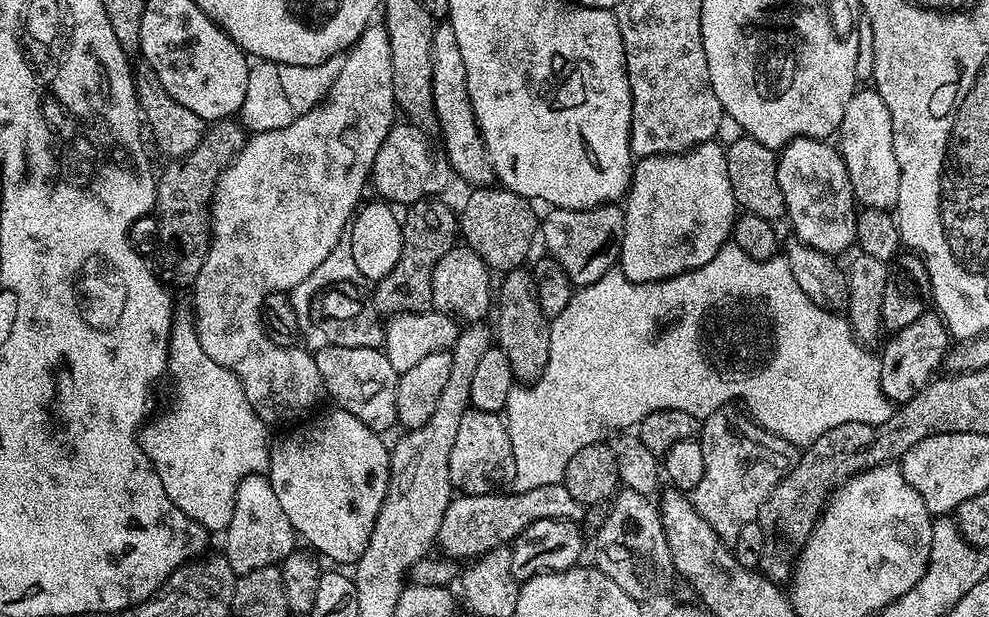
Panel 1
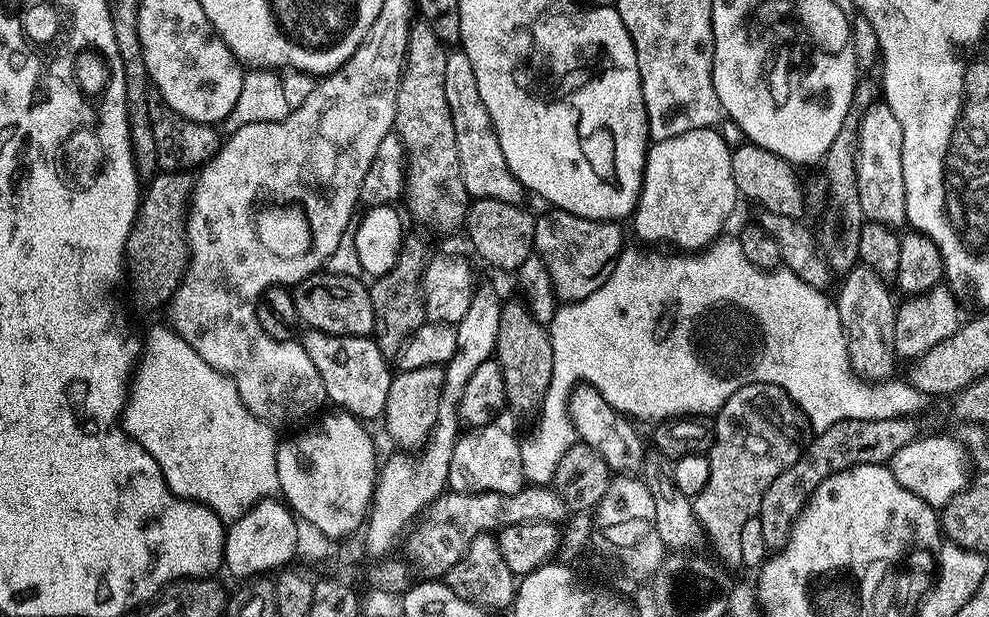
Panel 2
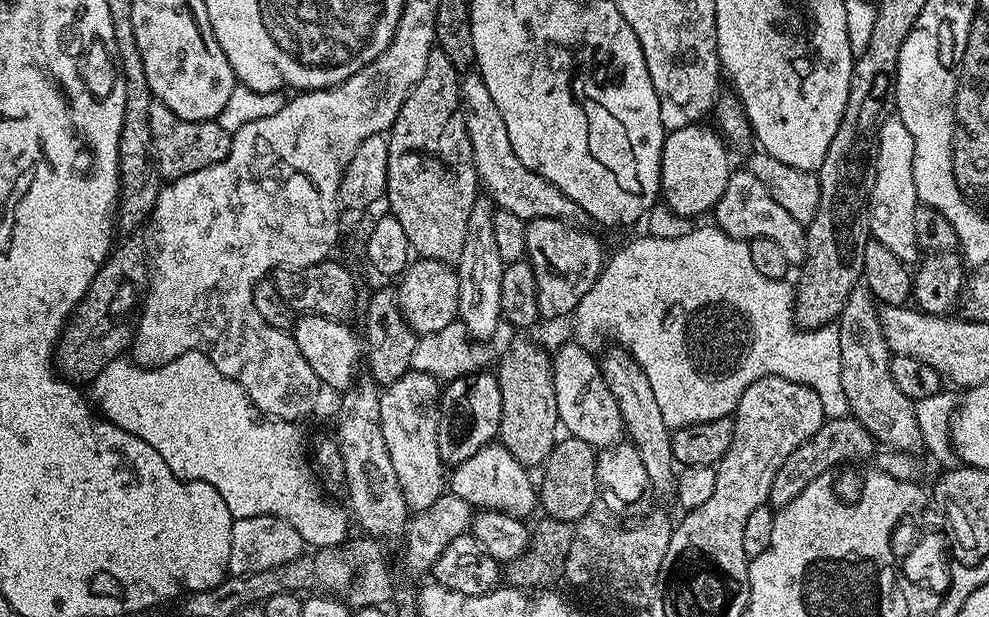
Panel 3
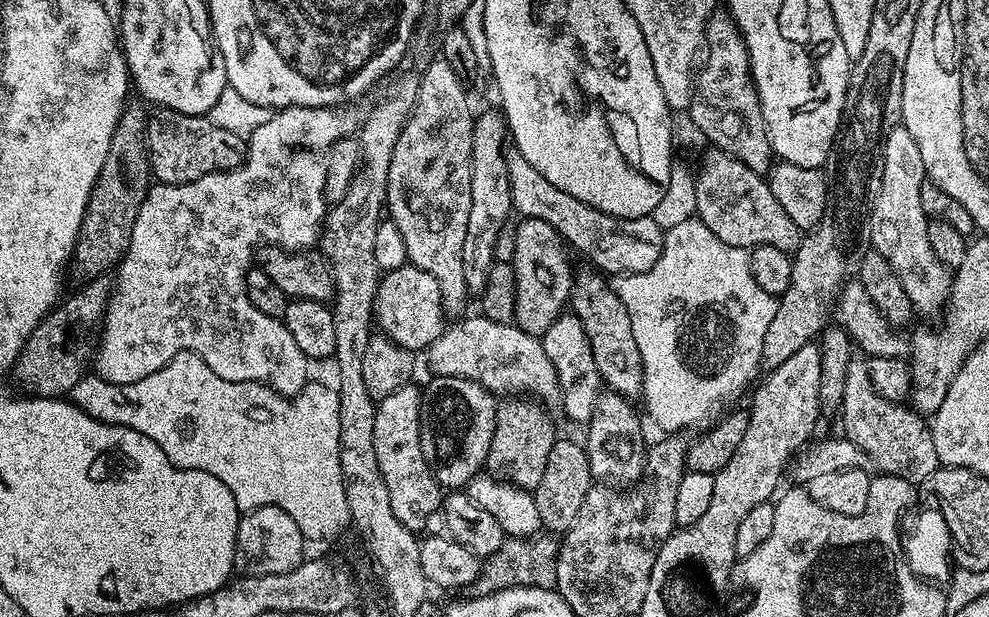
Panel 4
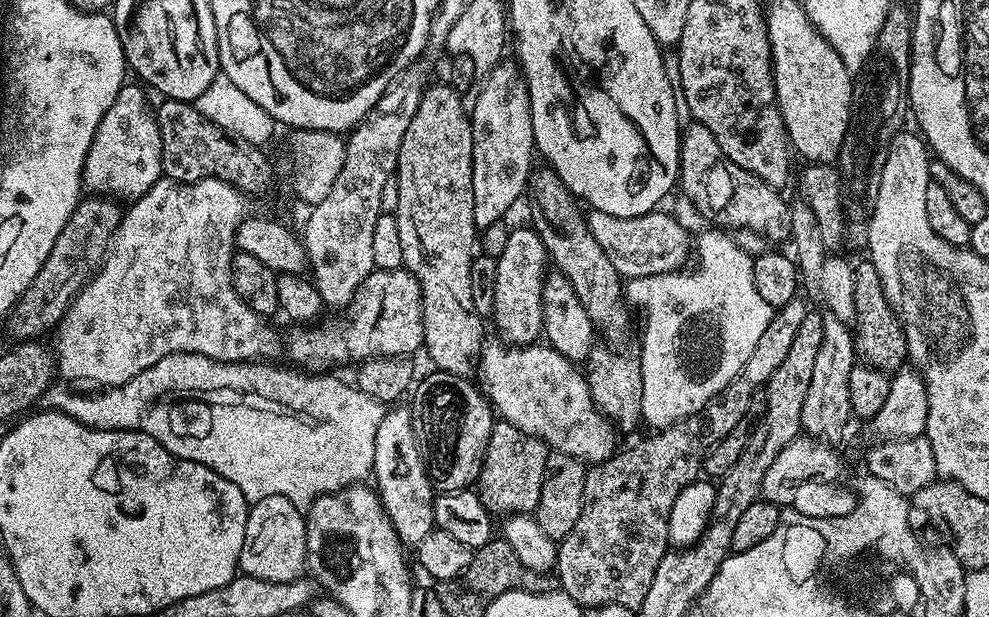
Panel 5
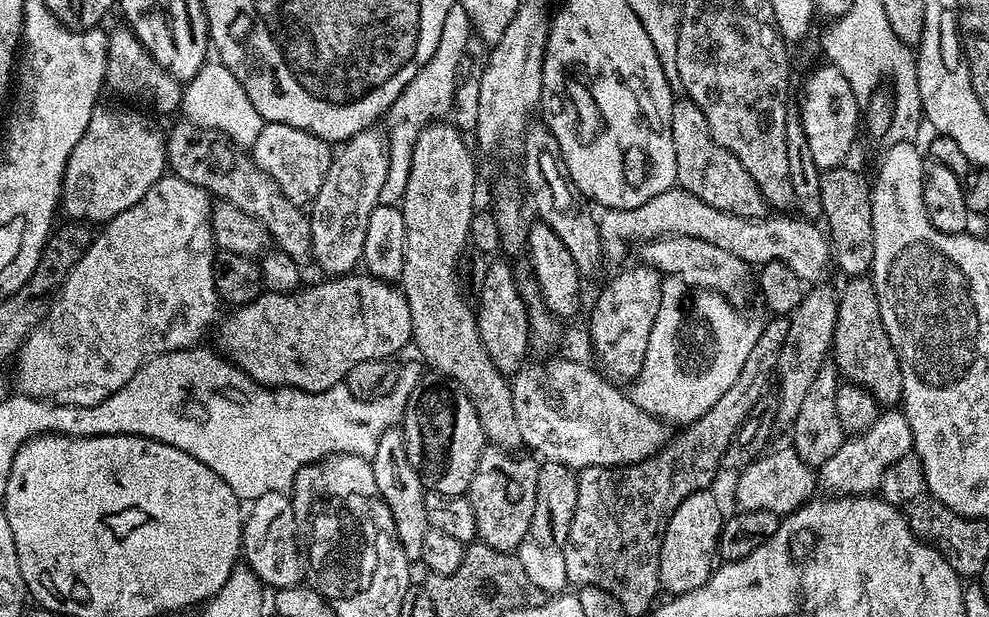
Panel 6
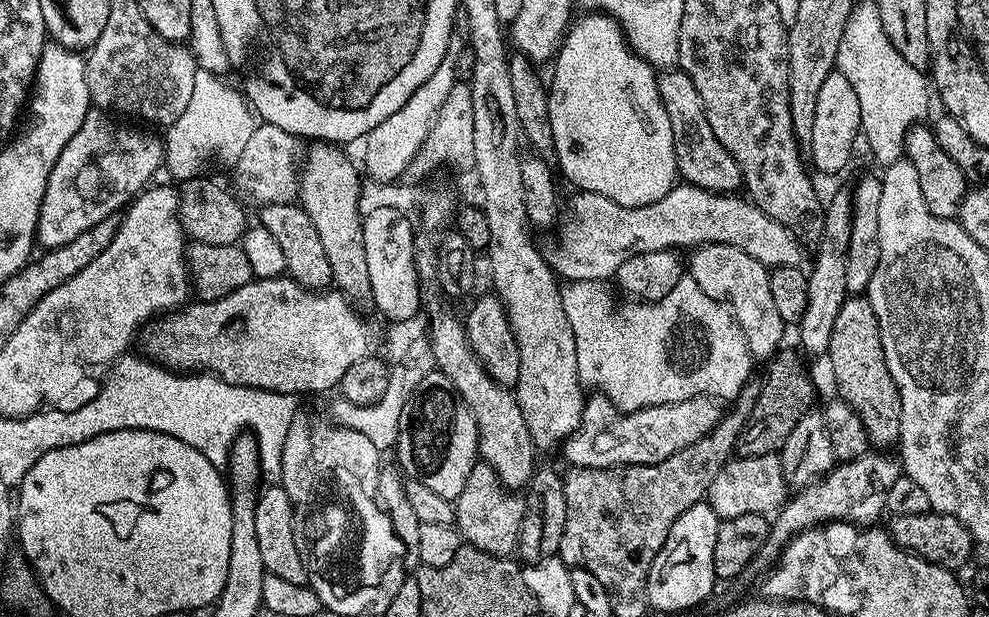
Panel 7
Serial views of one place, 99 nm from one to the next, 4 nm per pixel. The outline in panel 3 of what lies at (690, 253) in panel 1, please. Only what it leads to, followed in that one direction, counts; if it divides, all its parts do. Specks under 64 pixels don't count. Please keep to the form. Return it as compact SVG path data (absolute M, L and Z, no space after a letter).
M698 123L682 130L674 130L663 137L660 145L662 200L680 216L696 216L699 212L711 213L718 198L722 198L722 190L726 188L730 175L729 149L725 141L711 127L704 127L703 123Z

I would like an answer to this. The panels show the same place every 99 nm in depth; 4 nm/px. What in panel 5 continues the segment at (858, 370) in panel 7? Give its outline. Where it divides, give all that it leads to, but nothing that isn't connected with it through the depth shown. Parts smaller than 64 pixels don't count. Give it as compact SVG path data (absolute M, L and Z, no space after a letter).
M864 258L861 264L855 265L855 270L854 339L856 341L856 355L871 368L895 374L905 367L908 360L906 334L886 298L886 290L882 290L882 278L878 278L878 270L874 270L871 259Z

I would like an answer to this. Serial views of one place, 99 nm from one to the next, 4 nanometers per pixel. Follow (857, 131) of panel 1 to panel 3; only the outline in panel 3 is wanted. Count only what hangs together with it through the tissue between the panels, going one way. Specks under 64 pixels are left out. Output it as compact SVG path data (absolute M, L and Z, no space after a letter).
M889 118L881 123L876 134L874 155L876 177L868 192L868 231L871 239L882 242L886 250L898 254L904 264L915 265L918 245L914 234L914 210L918 201L914 190L914 140L899 118Z

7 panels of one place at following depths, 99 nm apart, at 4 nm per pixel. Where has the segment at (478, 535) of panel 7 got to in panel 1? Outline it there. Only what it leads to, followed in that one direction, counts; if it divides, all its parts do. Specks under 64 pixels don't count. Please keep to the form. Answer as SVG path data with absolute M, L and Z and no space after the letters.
M521 266L512 272L503 273L498 284L498 299L495 301L496 324L494 336L498 347L510 358L513 377L520 382L534 382L546 370L550 358L549 317L542 314L538 302L538 290L532 280L532 273Z

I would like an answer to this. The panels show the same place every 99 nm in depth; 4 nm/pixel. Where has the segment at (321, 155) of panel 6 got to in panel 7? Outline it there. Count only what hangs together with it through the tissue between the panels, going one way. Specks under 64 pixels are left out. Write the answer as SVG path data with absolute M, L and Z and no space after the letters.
M257 123L246 142L246 148L234 165L235 191L245 201L253 200L256 206L293 203L300 191L301 173L298 171L298 164L296 168L296 155L300 152L300 144L297 137L286 130L278 130L278 126Z

